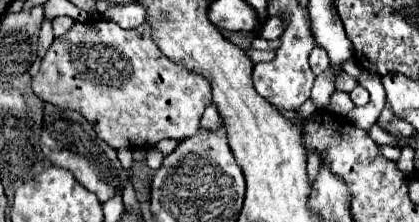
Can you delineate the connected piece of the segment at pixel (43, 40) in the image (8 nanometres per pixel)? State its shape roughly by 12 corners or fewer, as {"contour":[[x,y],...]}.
{"contour":[[49,19],[43,21],[37,55],[43,59],[53,43]]}

